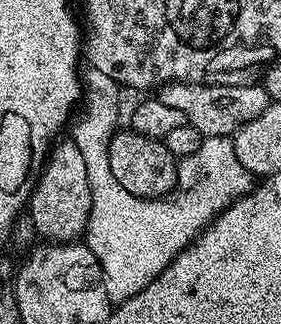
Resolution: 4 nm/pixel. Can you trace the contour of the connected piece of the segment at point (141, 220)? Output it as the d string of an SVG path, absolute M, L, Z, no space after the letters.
M88 69L86 73L83 115L73 134L77 152L81 152L85 160L85 172L89 172L91 189L91 216L85 243L91 249L90 257L103 271L103 287L112 303L118 304L153 284L153 280L165 272L167 265L223 211L237 199L251 193L253 175L243 167L241 160L237 160L235 143L230 137L204 137L201 148L197 148L193 156L179 159L179 179L166 198L138 198L125 192L125 188L113 180L113 172L109 168L109 144L120 125L121 87L100 70Z

